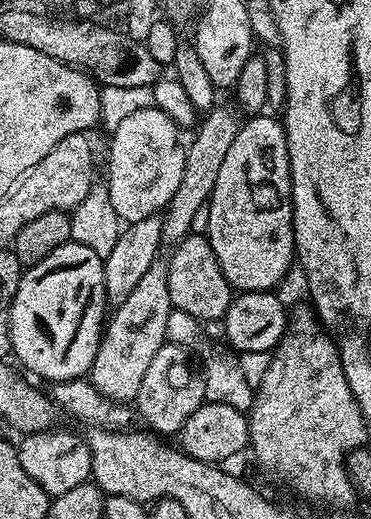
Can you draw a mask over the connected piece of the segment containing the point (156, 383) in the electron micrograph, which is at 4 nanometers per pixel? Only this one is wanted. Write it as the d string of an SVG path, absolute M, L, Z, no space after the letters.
M165 344L156 351L144 380L140 382L140 391L136 398L136 413L143 417L155 434L181 434L184 423L188 423L188 415L196 411L206 401L206 382L196 370L190 366L187 346Z

